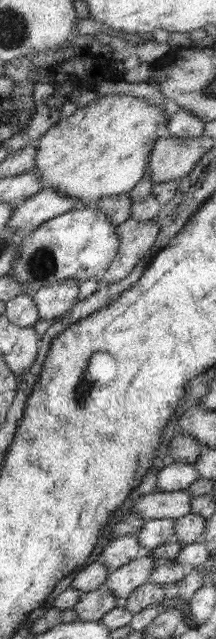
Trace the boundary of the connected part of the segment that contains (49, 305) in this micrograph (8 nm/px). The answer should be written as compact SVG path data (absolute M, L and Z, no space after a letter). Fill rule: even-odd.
M64 279L49 287L41 287L31 293L38 309L40 319L59 319L71 310L79 293L81 281Z

